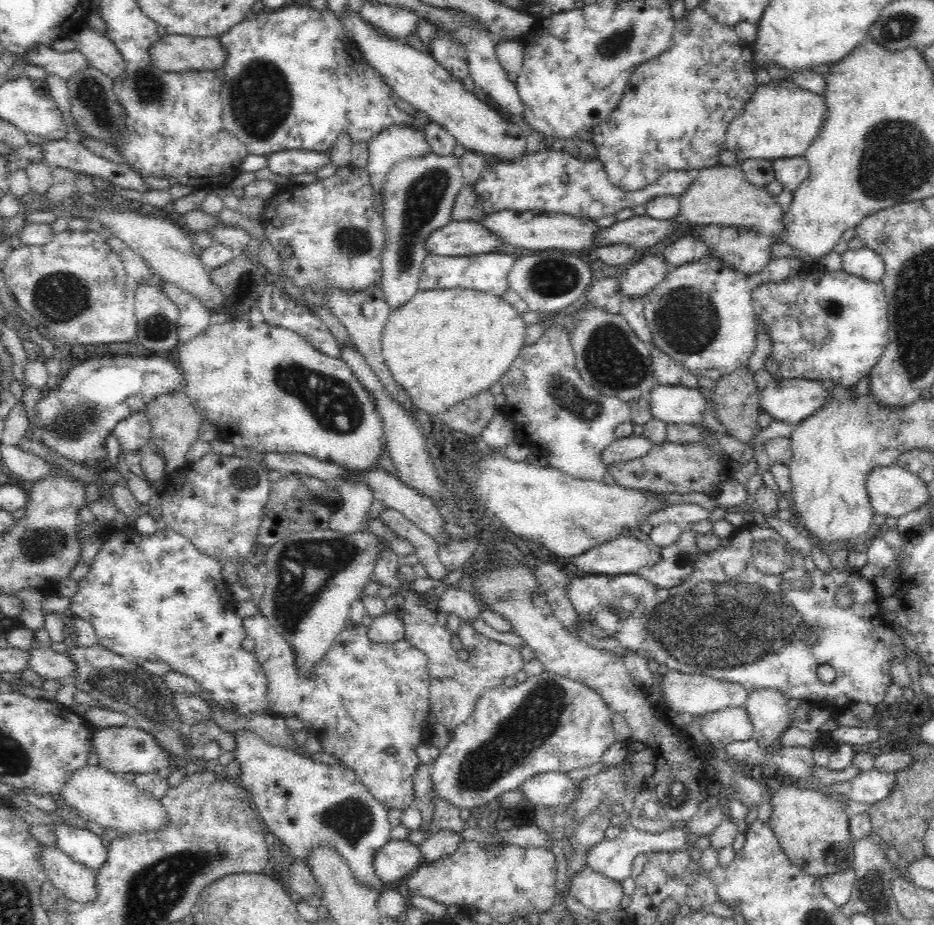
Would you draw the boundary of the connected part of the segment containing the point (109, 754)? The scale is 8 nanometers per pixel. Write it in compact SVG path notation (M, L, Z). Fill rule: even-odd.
M132 724L94 730L92 748L99 756L99 765L119 775L127 772L158 773L158 770L169 765L170 756L156 743L156 739Z

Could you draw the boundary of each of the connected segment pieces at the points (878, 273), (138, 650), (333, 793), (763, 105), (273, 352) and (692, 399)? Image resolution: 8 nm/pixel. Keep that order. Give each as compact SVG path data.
M870 248L848 249L841 255L841 258L841 269L844 272L872 282L880 281L885 272L884 261Z
M166 527L157 529L154 534L144 536L135 528L128 532L110 532L107 540L100 548L98 554L90 564L90 570L86 577L78 581L79 590L74 594L70 602L70 611L81 619L90 621L97 634L97 642L107 650L120 654L130 661L152 661L168 664L172 672L180 672L187 676L192 676L200 684L201 690L207 693L208 699L218 703L224 709L232 707L233 712L238 712L239 716L258 716L258 714L271 714L268 703L268 683L266 675L262 673L262 667L253 652L247 652L242 648L242 640L247 636L244 630L243 618L235 609L236 602L229 591L229 584L222 577L222 566L224 561L200 553L194 543L180 533Z
M238 730L233 735L236 740L234 762L241 766L240 786L246 789L253 800L253 808L262 822L296 861L307 863L310 852L318 846L333 846L334 850L348 863L354 880L372 890L382 890L383 882L374 871L374 854L378 848L390 841L388 808L361 784L356 773L342 763L328 764L308 759L284 747L274 746L264 741L252 731Z
M790 76L783 80L771 80L768 84L757 85L744 110L730 121L725 132L725 148L736 153L739 164L748 158L774 160L780 157L802 157L818 136L825 122L826 113L827 106L823 95L800 88Z
M235 319L234 321L224 322L224 324L212 324L207 330L202 331L198 336L179 343L174 351L173 358L181 369L184 377L182 390L188 395L192 406L197 410L200 418L210 420L218 429L218 437L225 441L233 442L235 448L247 448L250 452L256 453L299 453L318 458L326 462L334 462L349 474L364 474L368 470L381 468L378 461L382 452L386 450L386 435L382 429L382 417L376 410L376 403L370 395L370 391L363 389L363 386L355 378L346 362L341 358L332 358L316 350L310 343L306 342L299 334L286 328L271 326L265 323L254 325L249 320Z
M657 384L648 399L653 418L666 424L699 426L703 422L704 411L708 410L708 397L698 387Z

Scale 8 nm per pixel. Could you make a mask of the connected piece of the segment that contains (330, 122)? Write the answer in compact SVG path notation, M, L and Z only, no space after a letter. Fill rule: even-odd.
M291 5L288 7L282 7L281 9L273 10L260 10L257 14L250 11L246 18L242 22L238 22L237 25L229 28L225 33L222 33L218 39L222 43L222 48L226 49L226 62L224 62L224 73L222 76L222 116L223 125L228 132L232 133L235 137L238 137L242 141L249 154L257 155L269 155L274 152L282 152L285 150L311 150L314 152L328 151L337 138L346 135L352 139L352 142L362 142L370 140L376 134L381 133L382 130L389 126L408 126L411 125L414 116L404 113L392 100L389 90L390 86L384 81L380 73L370 66L366 59L362 58L362 53L358 52L354 41L350 41L342 21L330 11L321 11L313 8L310 5L300 6Z

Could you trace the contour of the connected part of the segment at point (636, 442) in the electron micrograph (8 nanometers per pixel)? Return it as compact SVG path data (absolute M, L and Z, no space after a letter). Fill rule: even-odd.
M630 435L616 439L602 452L602 463L608 467L615 463L641 458L652 450L652 445L654 445L653 442L644 438L644 435Z

